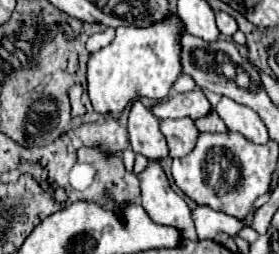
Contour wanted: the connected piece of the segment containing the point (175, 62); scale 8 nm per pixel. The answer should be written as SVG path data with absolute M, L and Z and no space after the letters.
M169 16L163 22L151 24L149 28L117 28L115 40L91 54L87 62L87 84L89 98L95 112L103 116L119 116L127 102L147 96L163 100L169 96L169 90L177 76L181 74L179 46L177 38L183 28L183 22L177 16Z

